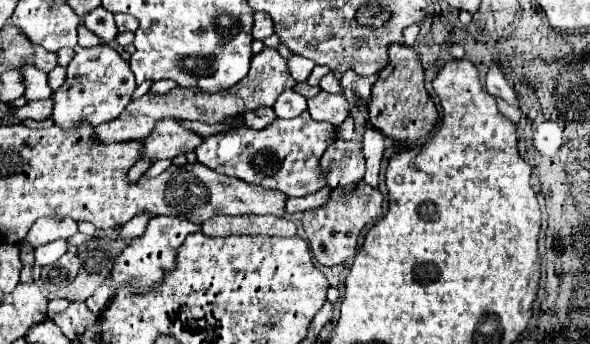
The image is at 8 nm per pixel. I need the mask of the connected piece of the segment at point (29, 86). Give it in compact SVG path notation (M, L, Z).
M23 66L21 72L25 74L25 96L29 100L37 100L37 98L49 98L53 92L47 84L47 74L33 68L33 66Z

